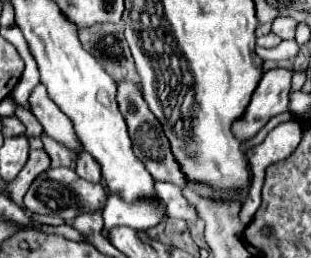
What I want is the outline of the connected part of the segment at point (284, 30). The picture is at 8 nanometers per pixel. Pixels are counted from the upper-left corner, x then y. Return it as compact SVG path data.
M281 16L281 18L275 18L271 22L271 30L281 36L281 38L293 38L293 32L295 32L295 20L289 18L289 16Z

